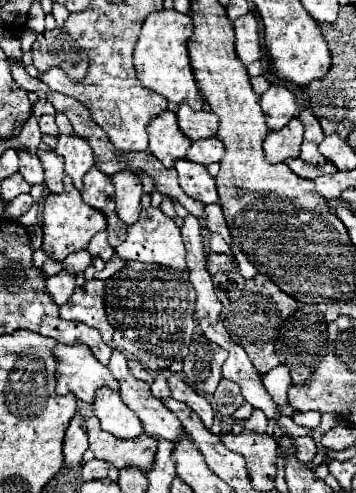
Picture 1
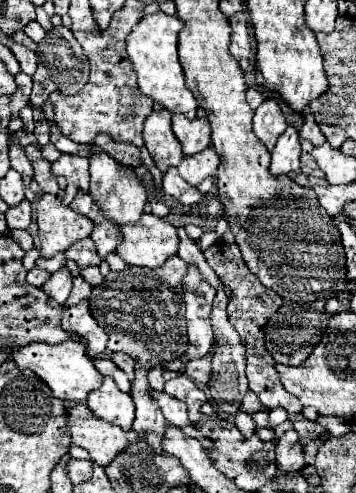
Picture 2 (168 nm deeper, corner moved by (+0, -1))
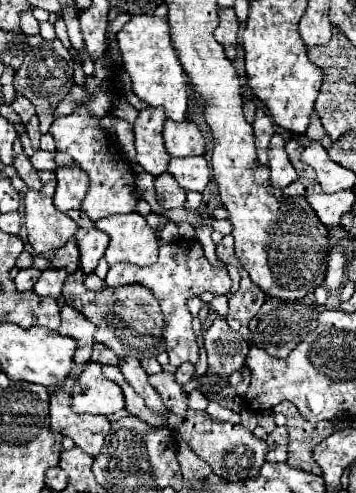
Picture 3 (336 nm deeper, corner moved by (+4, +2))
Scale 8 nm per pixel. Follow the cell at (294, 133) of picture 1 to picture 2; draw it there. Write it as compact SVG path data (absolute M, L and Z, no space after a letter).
M287 126L287 130L279 136L273 152L271 152L271 174L299 174L299 154L301 154L301 144L299 144L299 134L293 126Z

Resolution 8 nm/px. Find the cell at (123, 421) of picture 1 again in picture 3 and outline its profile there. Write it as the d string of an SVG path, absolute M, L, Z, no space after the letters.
M89 361L75 381L71 409L75 413L111 415L125 409L125 397L113 381L103 377L101 363Z

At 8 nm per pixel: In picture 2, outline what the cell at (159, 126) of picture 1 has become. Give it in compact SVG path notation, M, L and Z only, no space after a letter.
M161 110L161 112L153 112L147 116L145 120L145 128L143 128L143 140L145 146L155 162L155 166L161 172L167 172L167 168L177 166L183 158L179 140L175 138L173 130L171 130L171 112L169 110Z

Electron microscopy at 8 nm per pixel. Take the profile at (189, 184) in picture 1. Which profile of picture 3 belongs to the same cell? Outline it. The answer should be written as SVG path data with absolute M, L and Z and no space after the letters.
M161 173L155 177L155 191L157 191L157 199L161 201L161 205L165 209L183 207L187 201L185 191L181 191L179 183L175 183L175 179L171 179L171 173Z

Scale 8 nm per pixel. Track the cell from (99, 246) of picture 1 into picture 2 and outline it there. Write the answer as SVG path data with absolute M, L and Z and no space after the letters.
M83 238L83 240L75 242L75 244L65 252L65 258L75 260L77 266L79 266L79 270L83 270L83 268L87 268L87 266L99 266L99 264L101 264L101 256L97 254L91 238Z

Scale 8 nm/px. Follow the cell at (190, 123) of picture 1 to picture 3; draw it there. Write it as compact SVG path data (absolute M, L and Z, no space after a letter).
M165 121L163 127L165 147L171 157L189 157L205 153L205 139L193 121Z

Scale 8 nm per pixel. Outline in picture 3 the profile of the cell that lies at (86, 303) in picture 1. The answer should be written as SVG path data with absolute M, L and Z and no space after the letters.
M71 305L61 307L59 333L73 337L79 343L75 351L75 363L85 363L91 359L91 351L95 345L95 331L97 327L87 317L83 317L79 311L75 311Z

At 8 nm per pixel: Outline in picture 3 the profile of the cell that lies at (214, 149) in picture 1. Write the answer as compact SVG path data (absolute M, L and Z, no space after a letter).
M203 155L173 157L167 169L185 191L203 191L211 179L209 163Z

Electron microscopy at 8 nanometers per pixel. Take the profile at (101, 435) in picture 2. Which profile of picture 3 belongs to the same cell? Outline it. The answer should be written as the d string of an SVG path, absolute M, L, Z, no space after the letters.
M55 389L51 393L51 429L65 437L71 437L77 447L95 457L111 431L111 421L105 415L73 413L71 400L69 390Z

